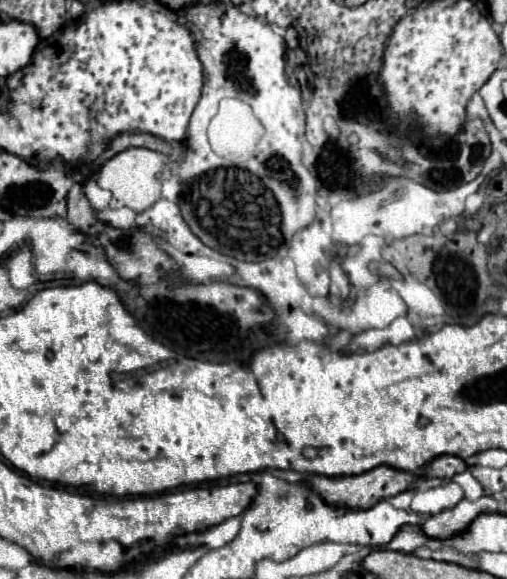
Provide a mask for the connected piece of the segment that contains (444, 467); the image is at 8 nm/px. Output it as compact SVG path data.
M441 455L435 461L431 461L431 465L425 469L423 477L441 477L441 479L451 479L455 473L465 471L467 465L461 457L455 455Z

